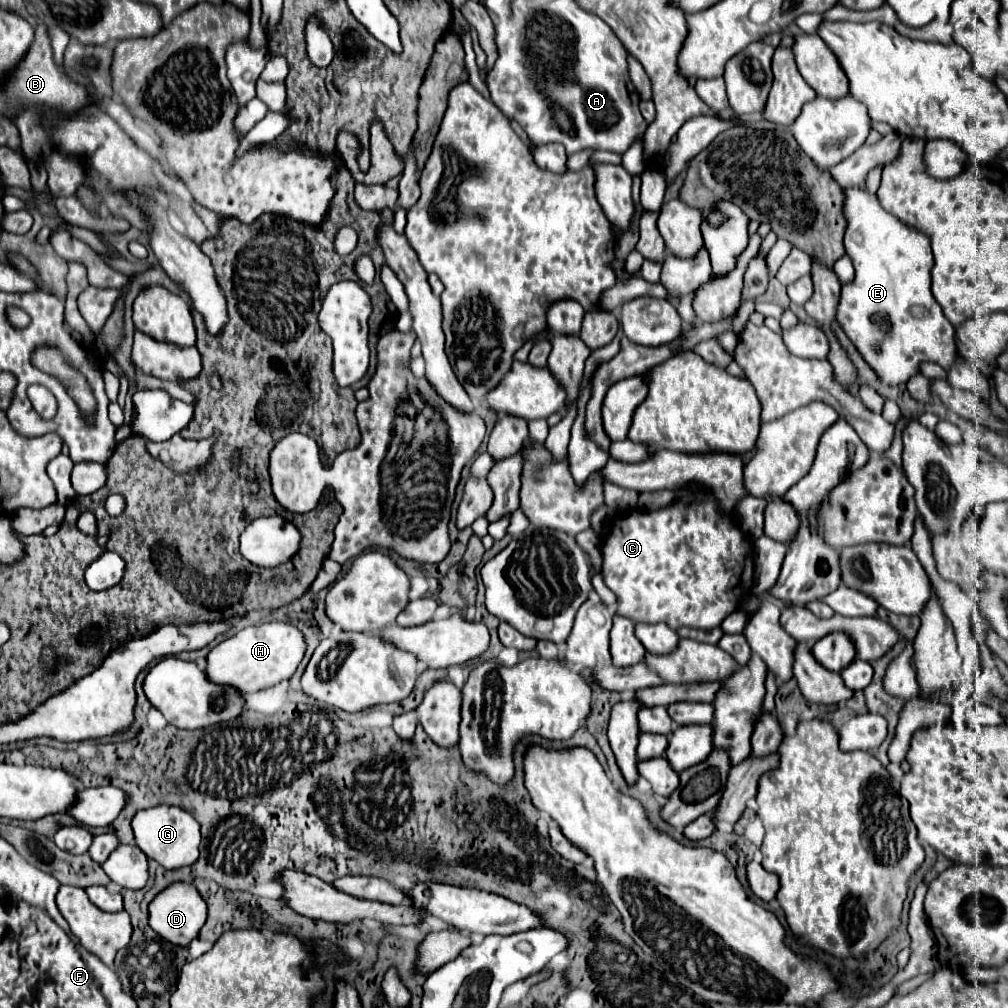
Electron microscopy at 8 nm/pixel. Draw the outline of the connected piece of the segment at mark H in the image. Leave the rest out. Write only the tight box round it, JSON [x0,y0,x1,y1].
[205,622,305,696]

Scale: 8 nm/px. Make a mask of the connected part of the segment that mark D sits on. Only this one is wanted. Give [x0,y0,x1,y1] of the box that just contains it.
[149,882,207,946]

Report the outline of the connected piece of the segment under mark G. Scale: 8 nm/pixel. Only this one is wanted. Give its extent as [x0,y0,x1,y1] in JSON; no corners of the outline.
[133,804,201,870]

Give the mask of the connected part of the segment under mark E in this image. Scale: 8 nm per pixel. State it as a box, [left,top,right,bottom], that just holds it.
[835,188,957,386]

